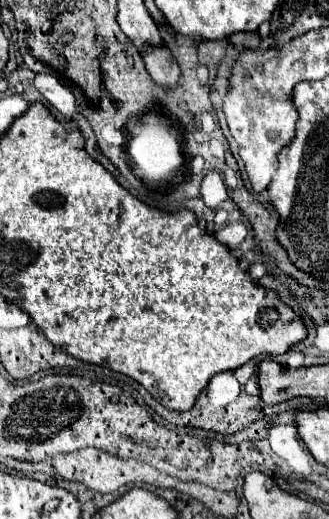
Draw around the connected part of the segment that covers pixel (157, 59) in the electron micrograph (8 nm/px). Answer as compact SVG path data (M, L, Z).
M166 47L150 49L148 53L144 53L144 63L156 85L160 85L164 89L174 89L178 85L180 67Z

